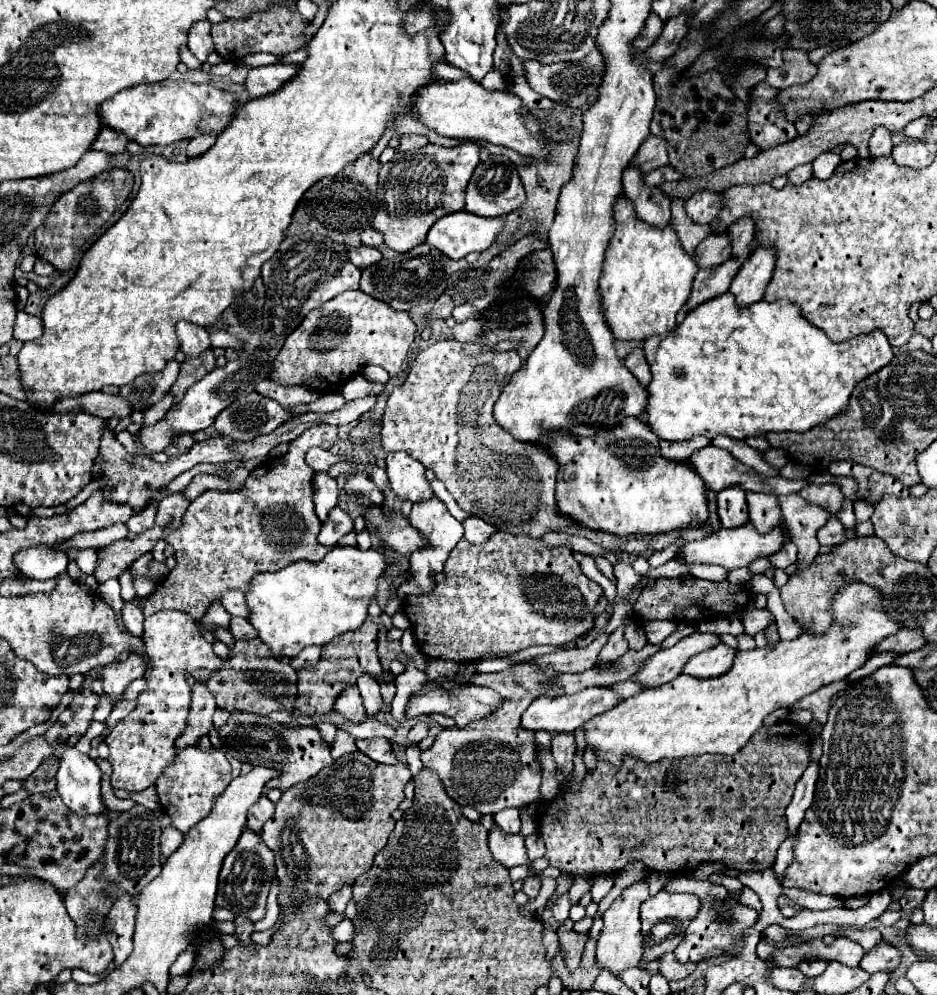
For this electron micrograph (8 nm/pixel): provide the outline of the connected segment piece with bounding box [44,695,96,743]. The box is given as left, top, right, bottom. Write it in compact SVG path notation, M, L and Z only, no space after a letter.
M74 695L72 703L62 711L62 715L58 717L58 723L54 723L46 733L46 741L58 741L58 739L68 739L70 735L84 735L86 729L90 727L92 721L92 711L96 707L96 695L90 697L82 697L82 695Z

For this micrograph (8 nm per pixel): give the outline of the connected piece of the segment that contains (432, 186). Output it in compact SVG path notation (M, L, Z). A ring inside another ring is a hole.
M472 141L462 143L458 147L452 147L452 149L428 143L420 151L406 151L404 155L400 155L400 151L398 151L392 161L384 163L380 167L380 177L378 177L378 183L380 183L378 199L380 199L380 203L378 203L376 217L372 221L372 227L384 235L384 243L398 253L406 253L412 247L424 243L428 229L440 217L464 209L464 191L466 191L466 185L468 185L476 165L478 165L478 155L480 155L480 145L472 143Z

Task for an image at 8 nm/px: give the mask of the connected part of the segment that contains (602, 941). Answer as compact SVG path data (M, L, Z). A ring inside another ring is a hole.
M636 881L634 885L630 885L628 889L624 889L620 893L620 897L614 899L614 903L610 905L610 909L604 913L602 921L604 921L604 929L602 935L598 939L598 951L596 951L596 961L600 967L610 969L614 975L620 975L624 969L628 967L636 967L640 957L642 957L642 935L640 935L640 905L644 899L648 899L648 883Z

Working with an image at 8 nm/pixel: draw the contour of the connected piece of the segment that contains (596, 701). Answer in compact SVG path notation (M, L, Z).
M590 687L584 689L576 695L562 695L556 699L550 697L538 697L532 701L532 705L524 711L522 715L522 727L536 733L536 731L548 731L548 733L556 733L556 731L574 731L578 729L582 723L586 723L588 719L592 719L594 715L600 715L608 709L612 709L620 699L606 687Z

